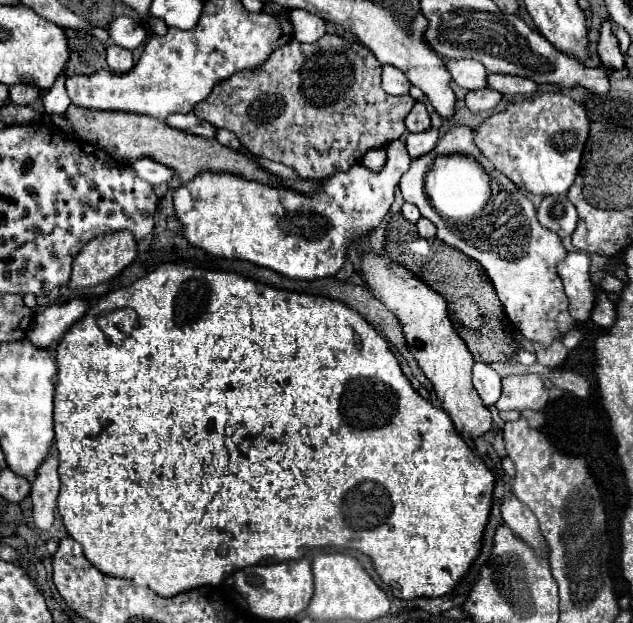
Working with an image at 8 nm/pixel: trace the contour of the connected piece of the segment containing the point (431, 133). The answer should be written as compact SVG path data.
M430 128L428 132L416 132L416 134L408 134L406 136L406 148L408 148L408 154L412 158L418 158L422 154L428 154L438 142L438 130L436 128Z

